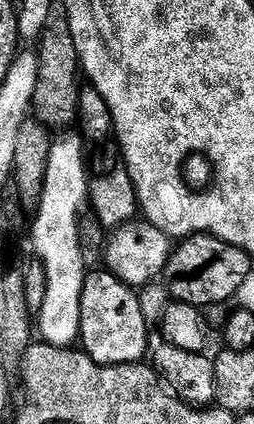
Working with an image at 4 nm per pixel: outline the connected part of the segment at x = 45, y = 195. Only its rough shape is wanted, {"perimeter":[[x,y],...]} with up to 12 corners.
{"perimeter":[[78,140],[46,146],[29,219],[40,346],[78,330],[73,218],[87,195]]}

